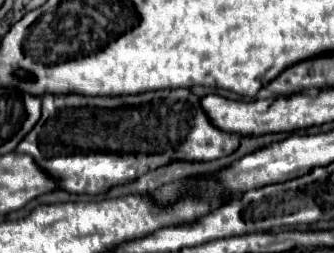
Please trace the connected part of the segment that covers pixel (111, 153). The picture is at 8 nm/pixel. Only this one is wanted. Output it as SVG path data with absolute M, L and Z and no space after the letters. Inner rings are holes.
M147 91L147 95L43 95L43 115L33 131L17 145L17 153L31 155L47 173L55 175L69 193L101 195L115 185L129 185L143 173L173 161L211 161L231 155L243 137L215 129L201 107L201 99L191 91Z

